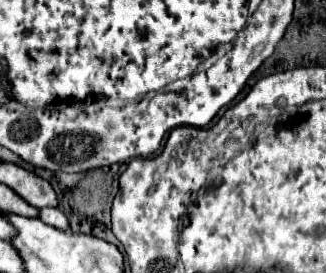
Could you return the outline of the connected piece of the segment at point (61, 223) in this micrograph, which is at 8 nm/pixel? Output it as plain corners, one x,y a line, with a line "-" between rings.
45,207
45,209
39,209
39,219
47,225
53,225
57,229
69,229
69,221
67,217
57,209
57,207

